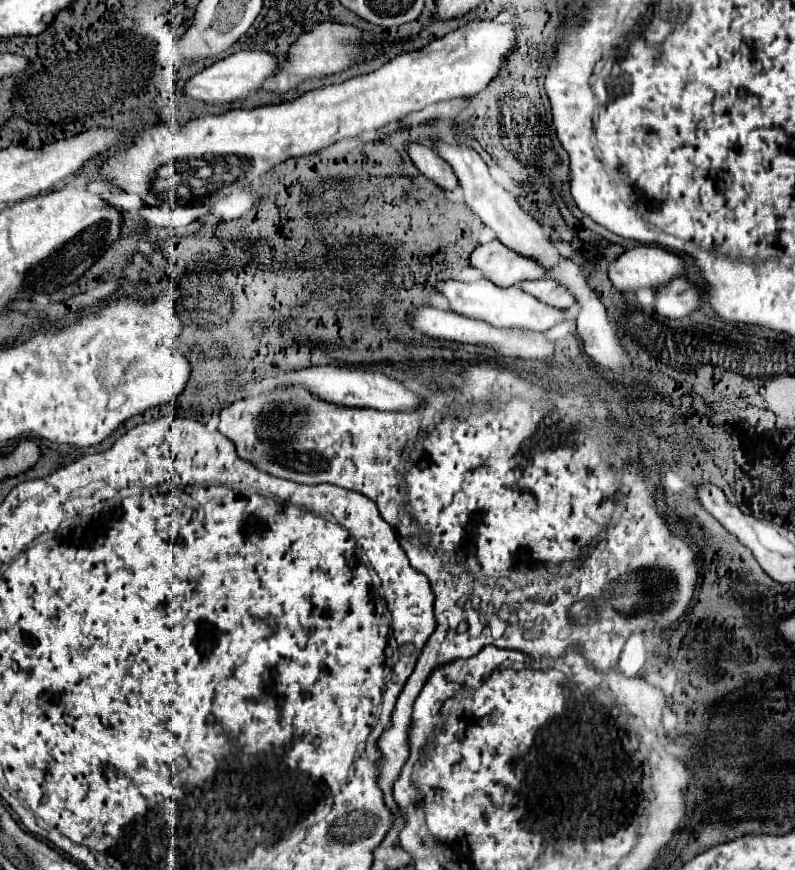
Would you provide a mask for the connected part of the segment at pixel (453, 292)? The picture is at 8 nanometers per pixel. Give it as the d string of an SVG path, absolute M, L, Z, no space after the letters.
M478 280L478 282L440 282L438 292L444 294L452 306L454 312L484 320L496 328L524 328L524 330L534 330L534 332L544 332L552 328L554 324L562 322L566 316L566 310L562 308L552 308L550 304L542 304L536 300L532 294L526 294L520 286L508 286L500 288L492 284L492 280Z

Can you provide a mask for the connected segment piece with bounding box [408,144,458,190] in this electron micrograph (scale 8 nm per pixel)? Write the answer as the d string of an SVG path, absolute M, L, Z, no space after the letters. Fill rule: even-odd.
M410 144L408 154L410 154L412 162L416 164L416 168L426 178L436 182L442 190L454 190L458 186L458 178L456 178L452 166L446 160L442 160L438 156L438 152L434 152L432 148L426 148L420 144Z

